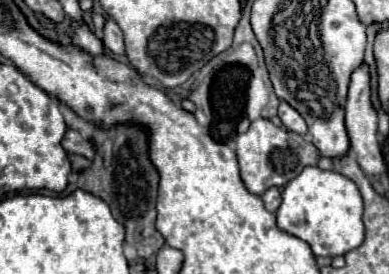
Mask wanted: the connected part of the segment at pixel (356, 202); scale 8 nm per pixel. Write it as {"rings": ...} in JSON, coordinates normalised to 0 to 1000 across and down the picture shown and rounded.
{"rings":[[[787,606],[725,693],[725,745],[710,774],[715,832],[792,883],[807,934],[884,934],[936,883],[931,715],[920,679],[884,635]]]}

